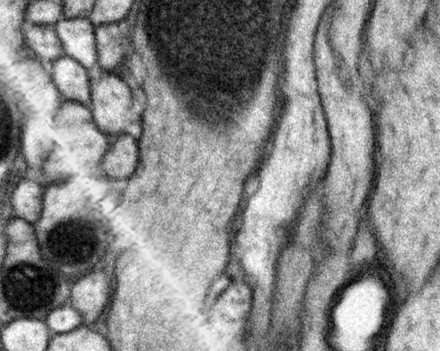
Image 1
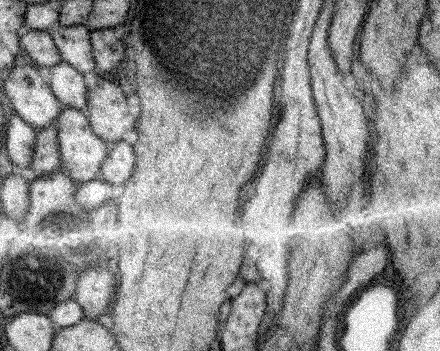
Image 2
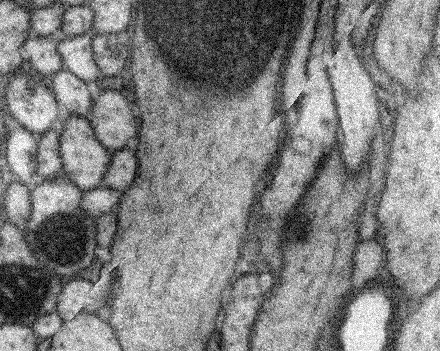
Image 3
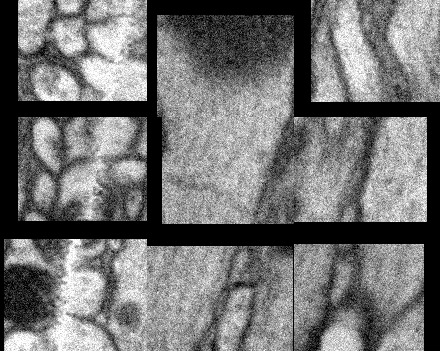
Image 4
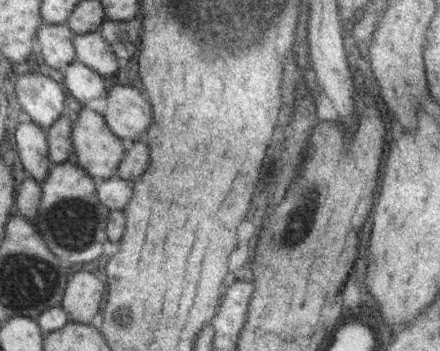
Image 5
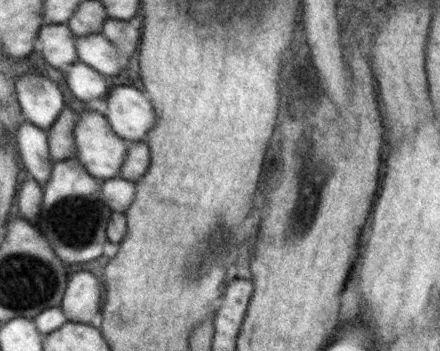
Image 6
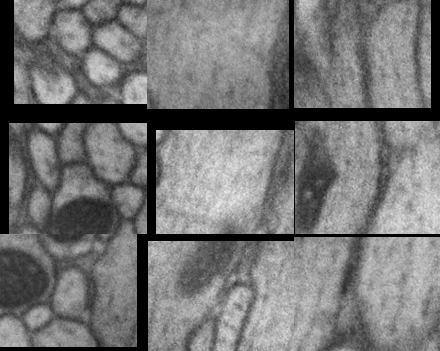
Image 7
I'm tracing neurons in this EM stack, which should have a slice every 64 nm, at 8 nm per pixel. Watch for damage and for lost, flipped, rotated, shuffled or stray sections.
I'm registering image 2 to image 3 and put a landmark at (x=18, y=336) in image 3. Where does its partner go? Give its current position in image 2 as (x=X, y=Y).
(x=35, y=326)

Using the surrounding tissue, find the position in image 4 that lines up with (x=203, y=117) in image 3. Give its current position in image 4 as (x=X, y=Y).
(x=223, y=115)

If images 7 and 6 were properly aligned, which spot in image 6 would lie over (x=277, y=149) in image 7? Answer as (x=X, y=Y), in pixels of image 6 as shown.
(x=268, y=137)

